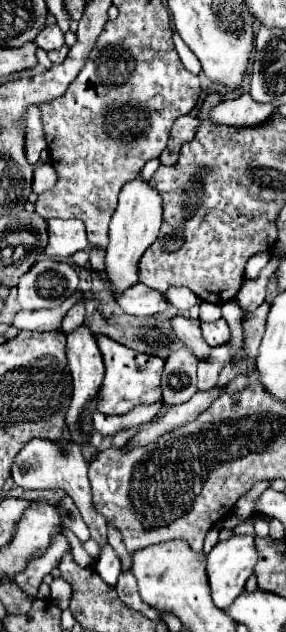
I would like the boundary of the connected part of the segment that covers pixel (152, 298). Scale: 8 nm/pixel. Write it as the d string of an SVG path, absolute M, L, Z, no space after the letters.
M141 282L131 286L123 294L113 294L113 298L117 300L117 304L125 314L133 314L133 316L151 316L167 308L167 300L163 298L163 294L151 290Z

